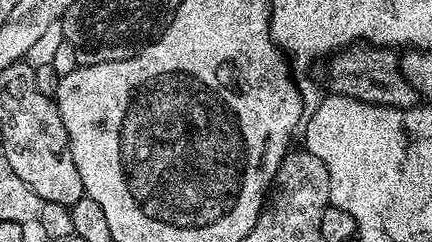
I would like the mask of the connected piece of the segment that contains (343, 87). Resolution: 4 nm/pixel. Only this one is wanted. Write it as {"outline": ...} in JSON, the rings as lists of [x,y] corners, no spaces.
{"outline":[[[353,45],[337,51],[327,60],[331,90],[338,95],[361,99],[383,107],[415,107],[416,90],[410,85],[400,68],[400,55],[391,47]]]}

